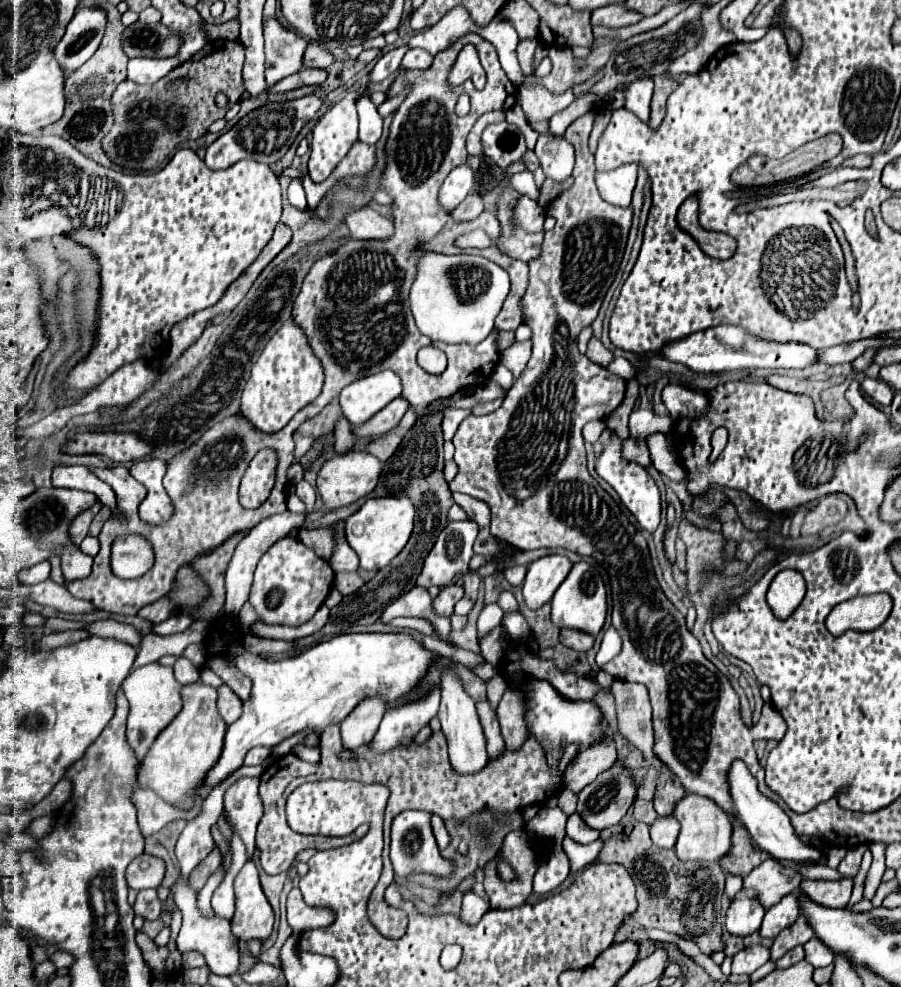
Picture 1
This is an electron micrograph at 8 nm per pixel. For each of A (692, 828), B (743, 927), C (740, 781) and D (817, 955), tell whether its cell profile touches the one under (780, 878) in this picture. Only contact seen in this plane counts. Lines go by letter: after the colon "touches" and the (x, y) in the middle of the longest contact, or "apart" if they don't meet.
A: apart
B: touches (757, 896)
C: touches (782, 860)
D: apart

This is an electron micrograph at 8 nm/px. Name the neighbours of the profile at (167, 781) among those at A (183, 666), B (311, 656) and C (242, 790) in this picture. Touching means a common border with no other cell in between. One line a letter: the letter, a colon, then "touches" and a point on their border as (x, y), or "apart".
A: touches (191, 683)
B: touches (211, 766)
C: apart

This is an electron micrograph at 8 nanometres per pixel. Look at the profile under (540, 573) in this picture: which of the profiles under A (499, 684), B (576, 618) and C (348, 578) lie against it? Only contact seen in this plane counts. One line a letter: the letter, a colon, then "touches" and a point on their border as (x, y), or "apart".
A: apart
B: touches (561, 583)
C: apart

